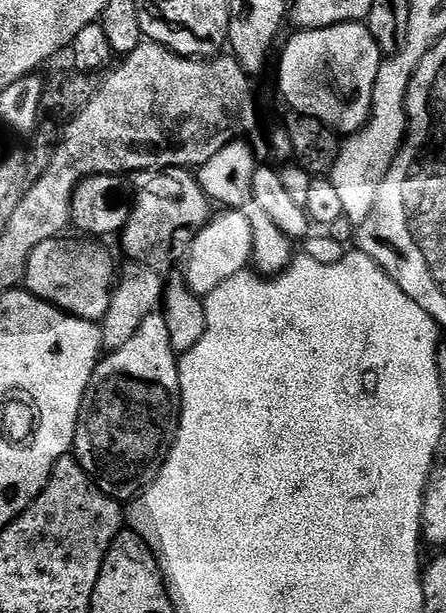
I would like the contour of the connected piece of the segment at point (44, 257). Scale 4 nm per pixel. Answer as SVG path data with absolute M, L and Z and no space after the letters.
M65 238L48 239L34 249L25 263L24 286L29 294L68 311L76 319L100 321L105 318L109 308L111 288L115 283L115 267L113 271L108 253L97 244L100 242Z

